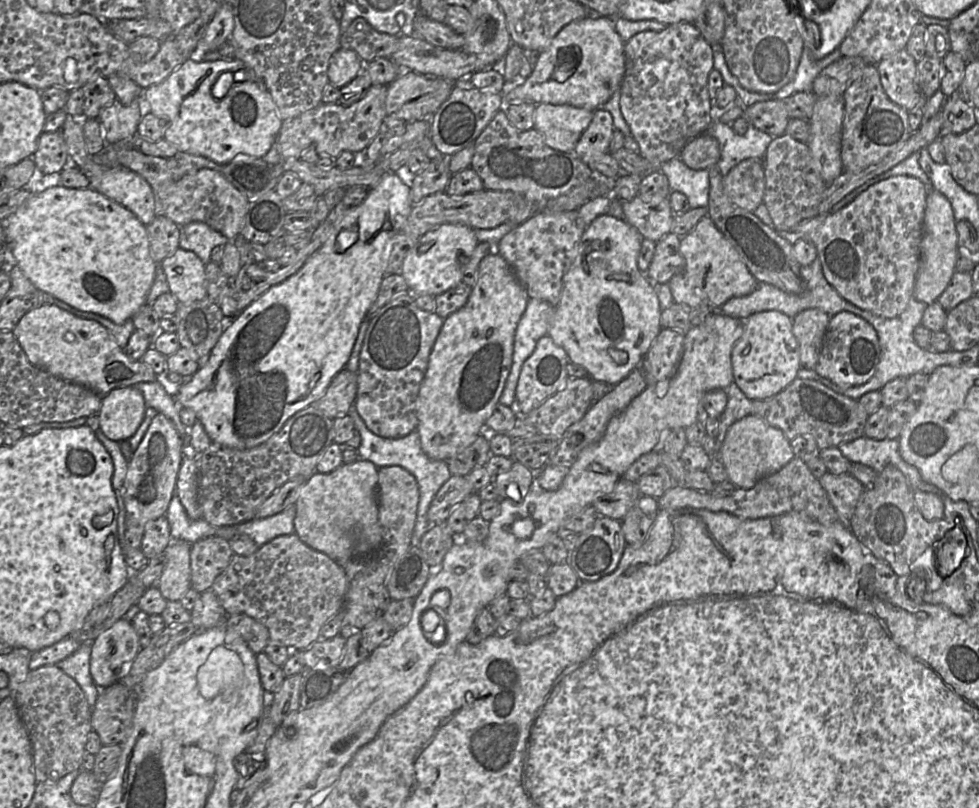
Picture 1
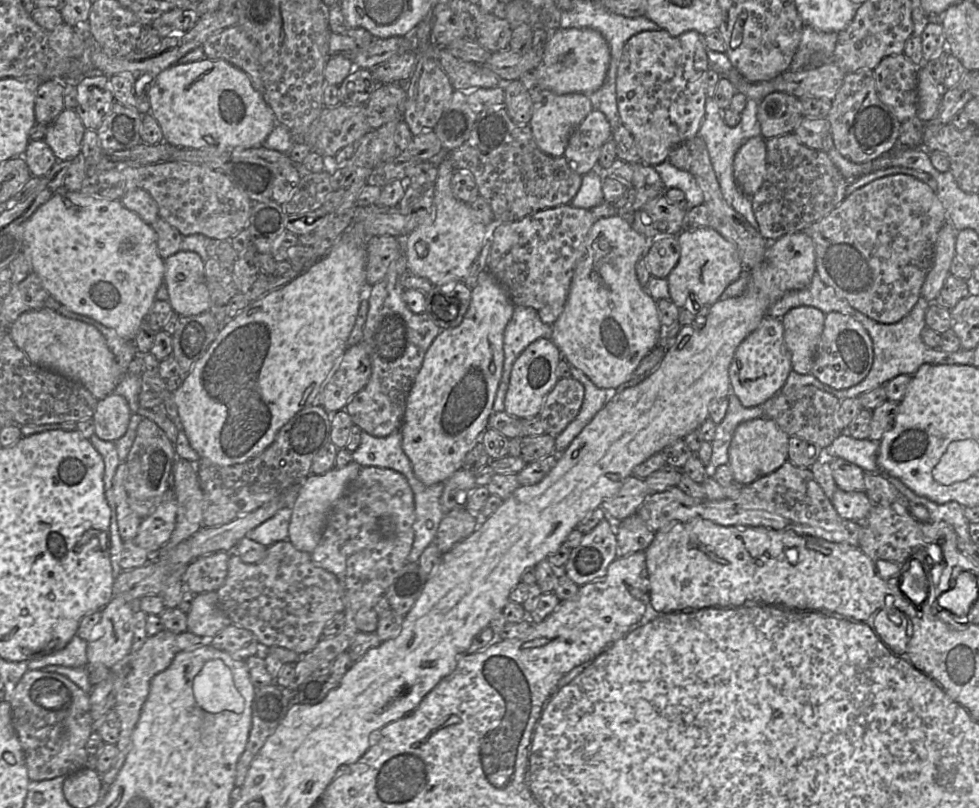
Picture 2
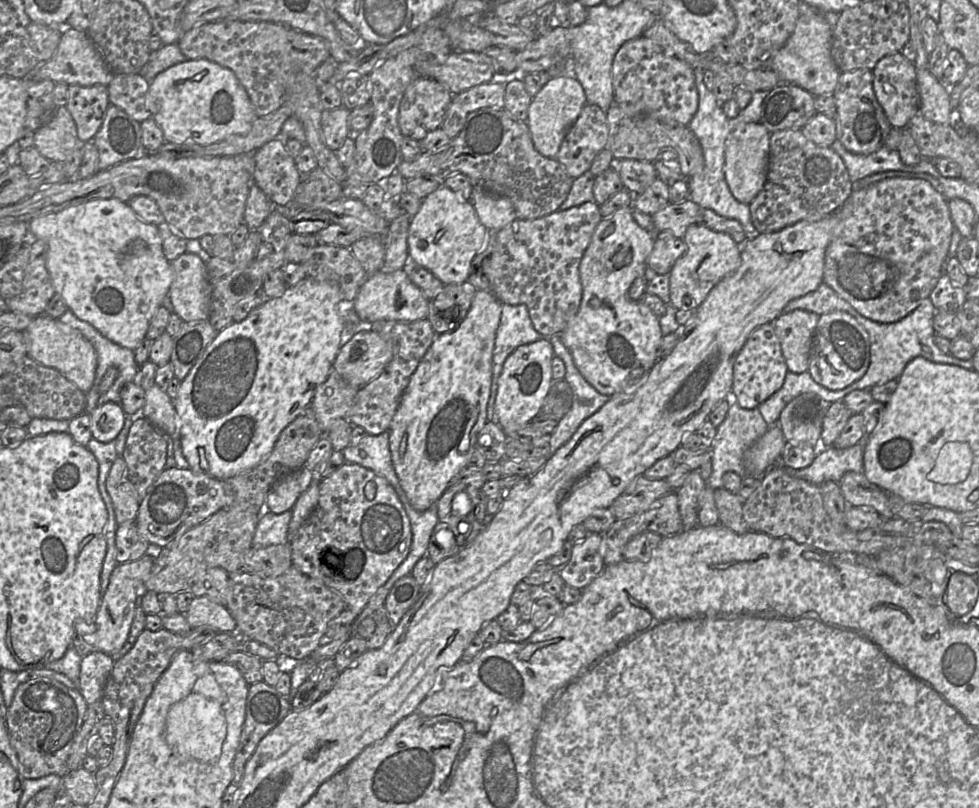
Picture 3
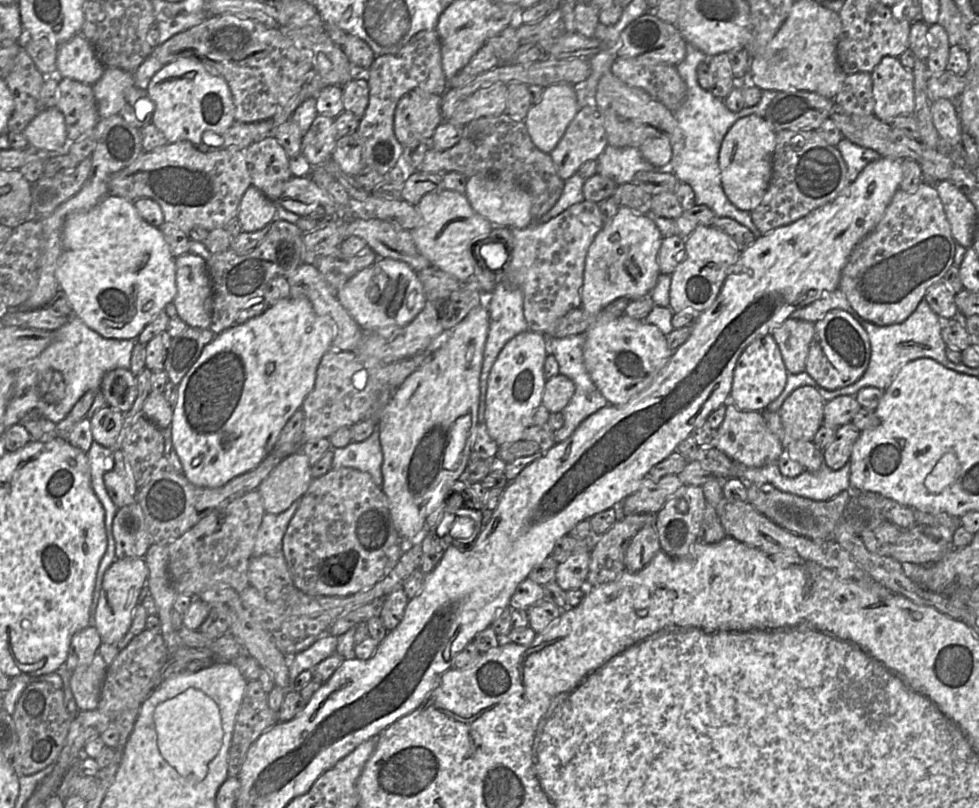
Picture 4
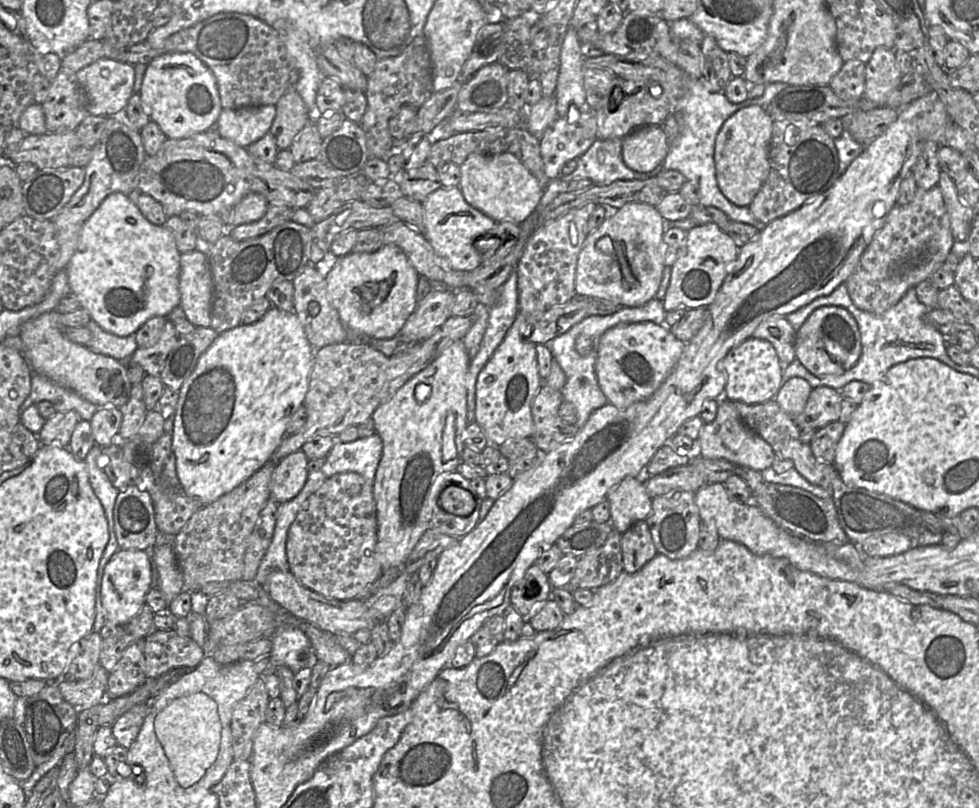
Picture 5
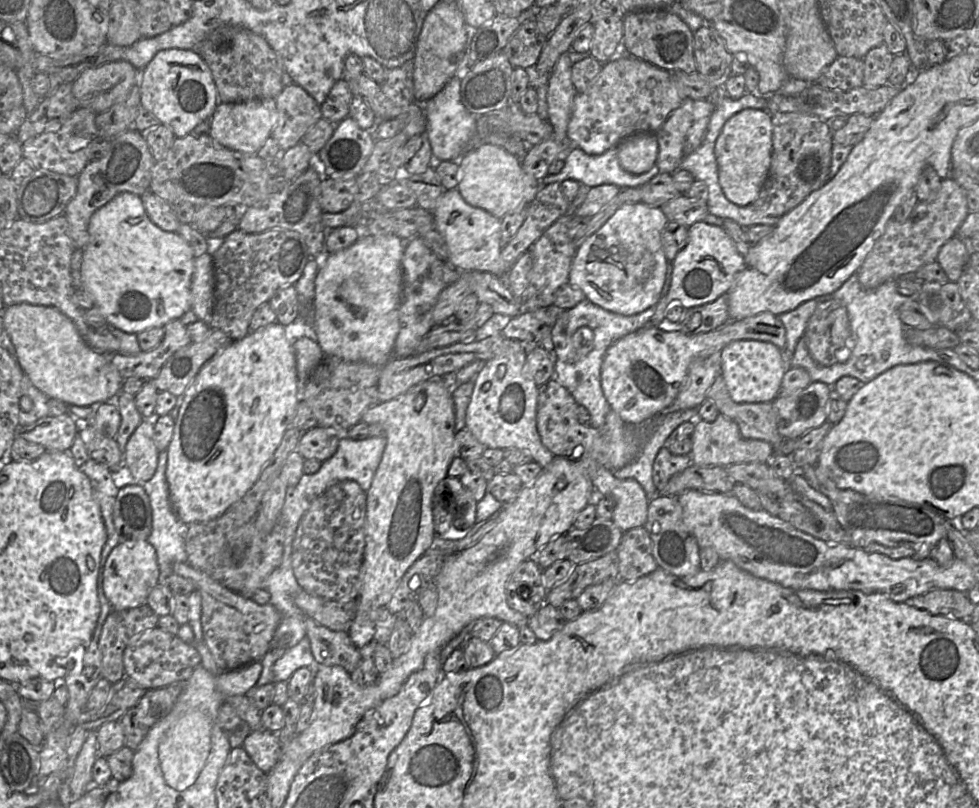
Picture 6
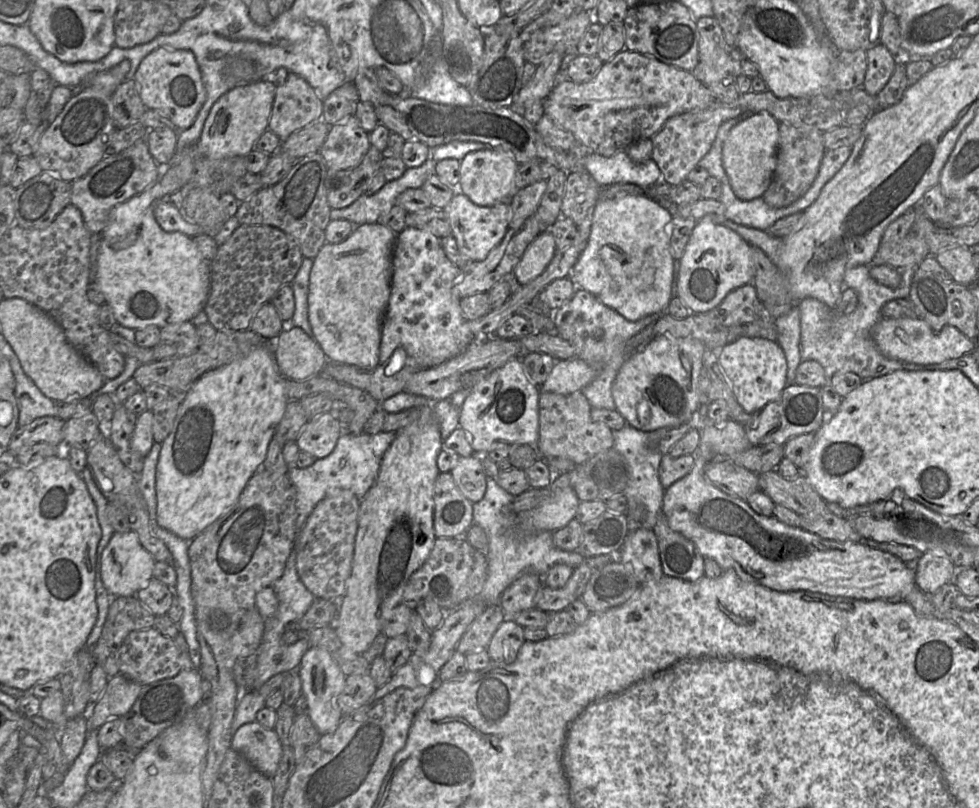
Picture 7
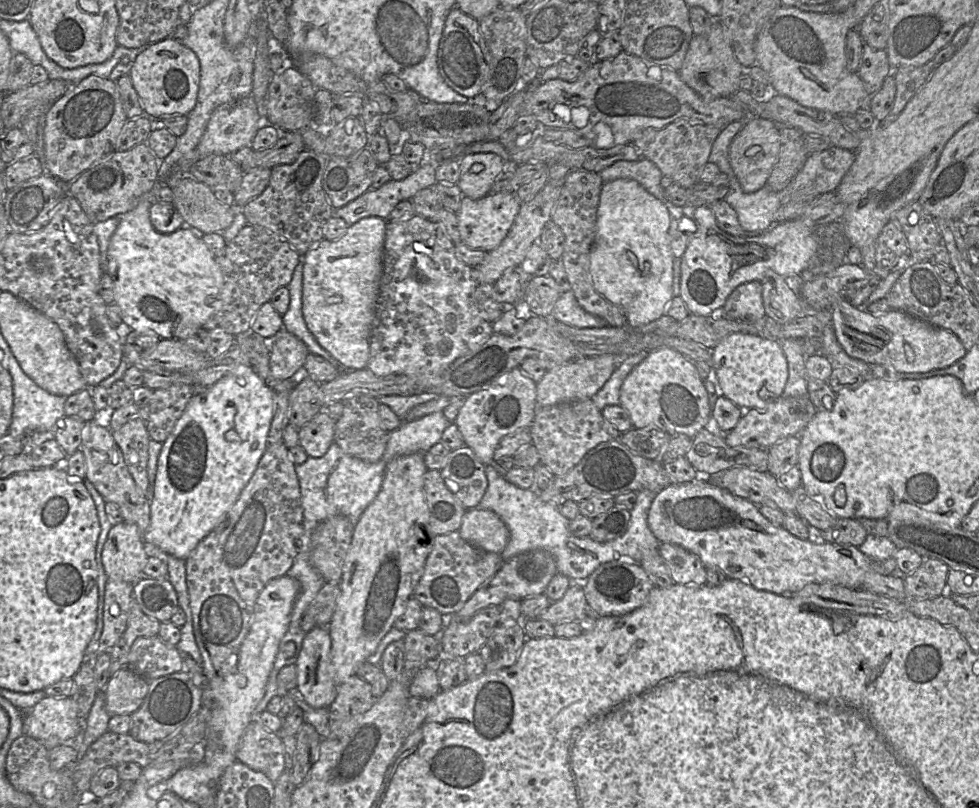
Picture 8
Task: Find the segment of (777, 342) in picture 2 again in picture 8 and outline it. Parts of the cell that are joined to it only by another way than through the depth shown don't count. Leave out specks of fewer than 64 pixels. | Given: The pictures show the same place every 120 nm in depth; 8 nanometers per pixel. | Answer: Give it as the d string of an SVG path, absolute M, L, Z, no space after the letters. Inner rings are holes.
M733 333L712 349L711 374L708 377L720 395L738 407L764 409L778 399L788 380L788 362L776 339L749 333Z

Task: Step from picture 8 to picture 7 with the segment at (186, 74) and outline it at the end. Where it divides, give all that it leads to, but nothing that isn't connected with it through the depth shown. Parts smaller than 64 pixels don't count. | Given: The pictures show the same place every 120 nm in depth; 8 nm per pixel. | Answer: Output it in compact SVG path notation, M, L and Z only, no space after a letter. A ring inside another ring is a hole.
M158 47L142 59L133 78L147 109L169 118L177 131L193 124L205 100L205 90L195 55L191 51Z

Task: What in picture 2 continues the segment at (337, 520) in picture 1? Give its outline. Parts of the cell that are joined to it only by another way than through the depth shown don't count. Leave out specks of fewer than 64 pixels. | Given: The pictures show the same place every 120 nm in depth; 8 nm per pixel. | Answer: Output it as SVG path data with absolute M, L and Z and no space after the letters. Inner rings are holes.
M351 461L345 467L332 468L323 474L310 474L298 486L298 495L293 505L289 523L288 540L299 551L311 554L321 541L322 534L332 505L344 494L354 481L362 466Z

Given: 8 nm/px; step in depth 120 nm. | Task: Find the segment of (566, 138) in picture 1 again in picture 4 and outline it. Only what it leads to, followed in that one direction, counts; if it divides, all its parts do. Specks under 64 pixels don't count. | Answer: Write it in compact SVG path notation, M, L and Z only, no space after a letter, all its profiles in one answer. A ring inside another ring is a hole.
M559 83L544 88L541 100L531 106L524 120L533 144L550 154L579 109L574 85Z

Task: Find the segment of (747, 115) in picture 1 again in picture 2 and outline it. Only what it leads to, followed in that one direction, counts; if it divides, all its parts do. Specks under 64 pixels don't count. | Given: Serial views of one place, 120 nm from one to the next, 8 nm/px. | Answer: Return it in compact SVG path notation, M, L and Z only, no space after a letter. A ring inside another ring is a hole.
M785 92L770 93L759 103L757 118L765 139L793 133L803 118L800 100Z

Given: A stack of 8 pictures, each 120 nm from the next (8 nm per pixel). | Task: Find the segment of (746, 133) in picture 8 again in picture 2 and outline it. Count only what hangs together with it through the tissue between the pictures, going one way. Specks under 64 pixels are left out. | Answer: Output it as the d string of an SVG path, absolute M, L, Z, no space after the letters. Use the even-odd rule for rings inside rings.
M762 136L748 139L737 151L733 174L741 192L752 198L762 186L766 175L766 140Z

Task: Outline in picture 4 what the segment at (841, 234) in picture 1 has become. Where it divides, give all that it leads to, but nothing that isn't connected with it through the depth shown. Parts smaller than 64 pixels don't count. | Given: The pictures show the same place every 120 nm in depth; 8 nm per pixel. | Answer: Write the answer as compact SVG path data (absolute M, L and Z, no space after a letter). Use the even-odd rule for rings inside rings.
M922 181L914 192L898 188L879 223L854 247L842 270L839 289L862 318L880 326L898 324L915 311L926 291L944 278L954 254L955 240L934 184Z

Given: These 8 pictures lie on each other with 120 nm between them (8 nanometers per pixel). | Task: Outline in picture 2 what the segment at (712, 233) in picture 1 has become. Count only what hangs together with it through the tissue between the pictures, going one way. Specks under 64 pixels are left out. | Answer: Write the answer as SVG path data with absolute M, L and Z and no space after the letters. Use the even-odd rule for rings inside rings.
M700 227L694 230L682 230L678 234L678 243L681 247L680 259L669 274L670 300L680 309L688 309L694 315L704 307L711 307L716 303L725 289L737 281L745 269L735 245L724 238L712 227Z

